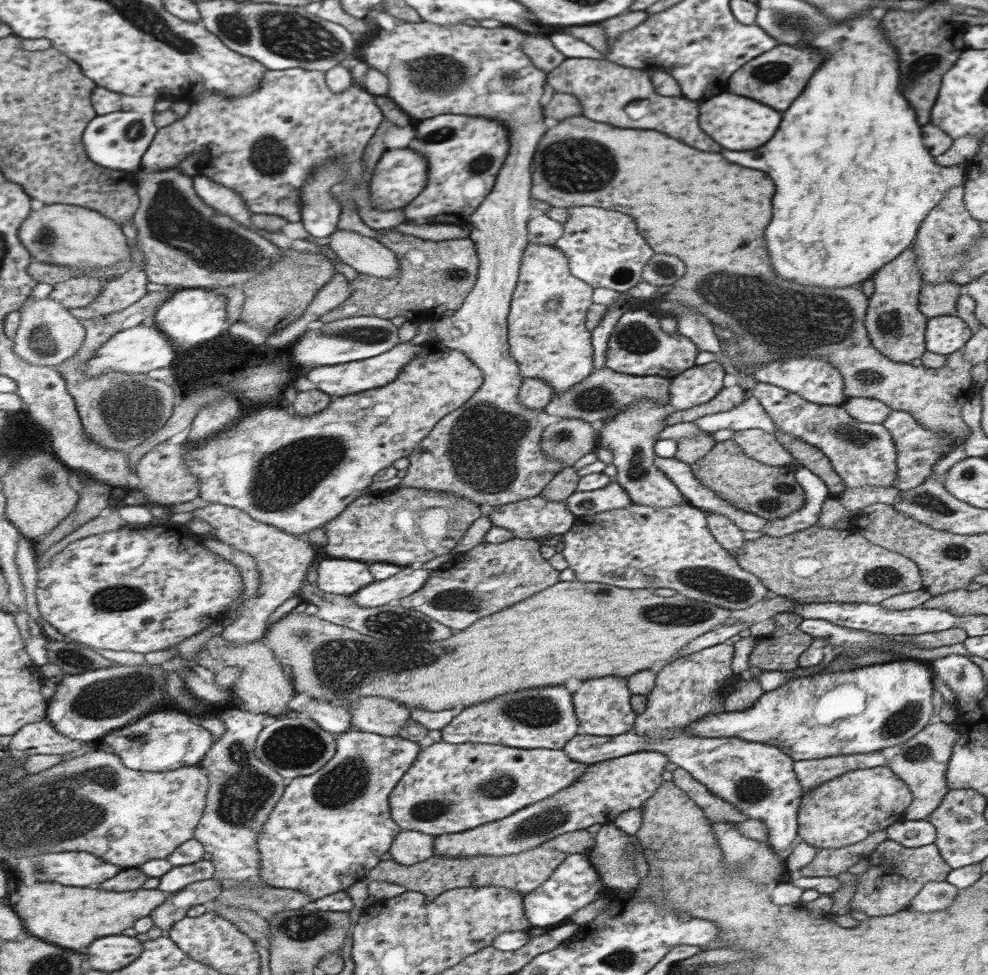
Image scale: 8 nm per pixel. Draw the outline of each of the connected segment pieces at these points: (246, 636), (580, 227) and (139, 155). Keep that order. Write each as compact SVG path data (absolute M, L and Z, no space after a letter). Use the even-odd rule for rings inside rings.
M219 503L209 505L192 511L193 518L207 522L210 538L217 538L225 544L234 546L237 550L252 556L258 564L261 577L261 586L256 597L245 598L244 609L230 625L222 632L232 645L265 640L271 614L283 606L289 598L296 596L304 585L309 564L315 560L315 550L302 537L287 534L277 526L253 518L248 512Z
M593 206L565 210L569 217L561 223L561 237L553 246L568 258L567 266L575 278L590 287L609 288L619 293L642 282L643 266L651 260L653 252L631 216Z
M117 112L97 115L86 128L83 142L87 154L93 162L101 167L113 170L129 170L134 174L142 169L143 157L150 149L151 143L156 140L159 126L153 122L153 114L141 114L141 112ZM133 122L141 126L137 136L131 136Z

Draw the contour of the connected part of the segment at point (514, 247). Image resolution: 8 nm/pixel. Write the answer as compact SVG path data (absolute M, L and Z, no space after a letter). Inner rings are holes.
M402 21L401 24L395 26L392 30L384 30L377 27L377 32L361 46L361 58L363 62L369 66L371 69L378 70L382 72L388 80L388 86L391 86L391 90L388 90L386 94L387 97L392 99L392 101L405 113L414 119L423 120L426 118L431 118L437 116L437 114L467 114L474 116L484 116L493 120L500 120L503 126L506 126L506 130L509 134L509 152L506 154L505 161L501 168L498 170L497 177L493 182L493 188L490 193L487 194L485 200L482 202L473 214L471 214L469 219L469 235L468 239L474 243L474 247L477 248L478 255L478 275L477 281L474 283L473 288L469 293L466 294L465 300L462 305L455 310L452 316L440 316L432 321L434 339L439 341L447 350L459 350L461 354L465 355L472 363L475 363L476 367L482 371L482 386L477 390L477 392L470 398L465 404L458 406L457 409L452 410L449 414L446 414L425 437L422 438L421 444L409 453L406 458L409 461L409 465L406 468L406 474L401 480L401 485L404 487L411 487L415 489L426 489L443 491L449 494L459 495L465 499L477 502L482 506L487 506L488 508L496 507L499 505L506 505L510 502L522 501L526 498L531 498L537 496L541 493L541 490L548 484L548 482L557 474L561 469L564 468L564 464L556 461L555 459L550 459L540 447L540 436L542 436L542 430L544 429L539 421L537 421L537 411L528 409L524 407L519 400L519 390L522 384L523 378L520 375L520 370L518 363L515 358L510 355L510 346L507 344L508 330L506 326L506 317L509 316L509 306L510 298L513 296L514 289L517 288L518 281L518 268L522 264L522 252L527 246L527 237L529 237L529 232L526 230L527 222L529 222L530 214L530 189L532 186L532 165L534 158L535 149L538 146L538 142L541 140L541 134L546 132L546 127L543 125L543 107L539 105L539 98L543 94L543 84L548 80L549 76L545 76L545 71L541 72L539 68L535 68L529 58L521 50L521 42L525 40L525 34L521 34L519 30L515 28L509 28L509 26L499 26L499 28L483 28L482 26L468 26L463 23L452 24L452 25L438 25L432 22L419 21L419 22L405 22ZM465 94L471 94L471 102L469 100L461 100L465 98Z

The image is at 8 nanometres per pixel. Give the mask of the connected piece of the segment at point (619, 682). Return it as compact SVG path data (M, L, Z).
M601 677L582 681L574 694L574 712L578 718L578 734L617 736L633 729L635 714L630 708L626 677Z

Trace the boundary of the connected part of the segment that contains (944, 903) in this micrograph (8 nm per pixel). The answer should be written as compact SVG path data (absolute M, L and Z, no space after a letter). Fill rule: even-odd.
M947 881L924 883L923 888L907 902L903 909L913 912L935 912L945 910L954 903L958 888Z

